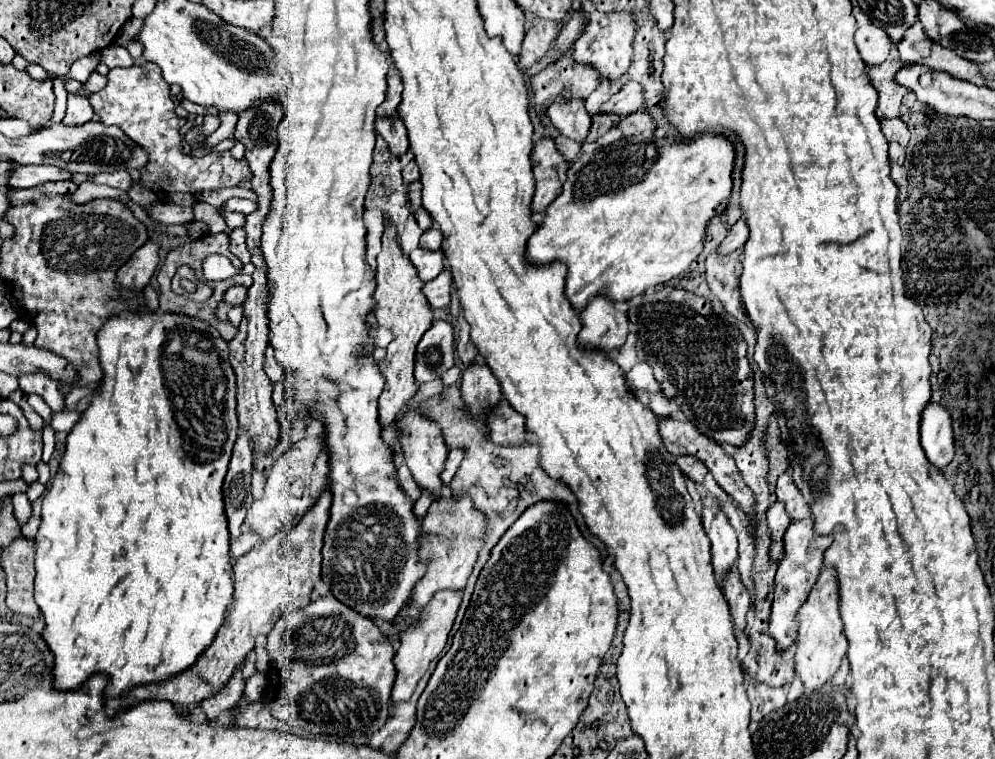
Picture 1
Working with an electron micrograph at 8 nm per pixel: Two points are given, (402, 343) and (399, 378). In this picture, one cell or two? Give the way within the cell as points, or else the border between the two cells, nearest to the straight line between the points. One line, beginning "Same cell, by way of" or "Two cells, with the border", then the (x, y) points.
Same cell, by way of (403, 374)

